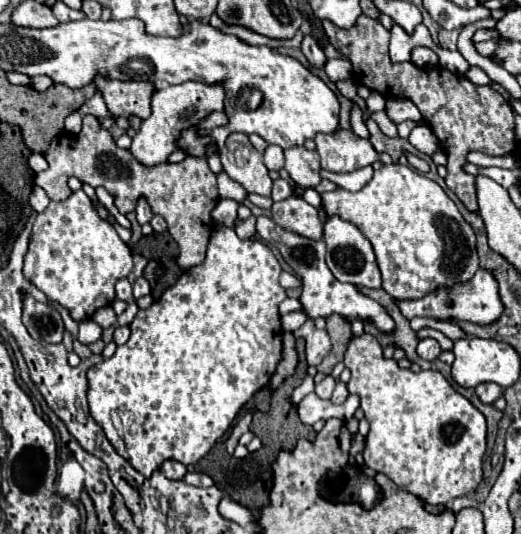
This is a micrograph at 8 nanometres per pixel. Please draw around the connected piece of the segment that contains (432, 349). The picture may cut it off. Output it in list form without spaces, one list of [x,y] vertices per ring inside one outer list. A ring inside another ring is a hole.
[[[421,339],[417,345],[417,353],[427,361],[435,361],[441,355],[441,347],[435,339]]]

